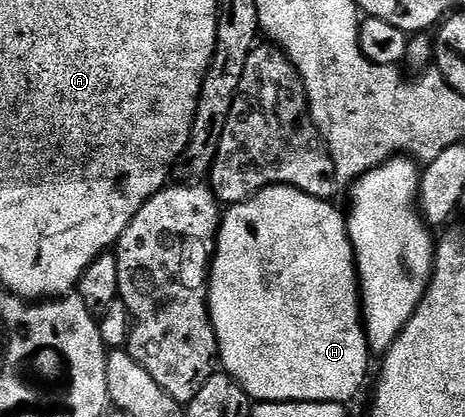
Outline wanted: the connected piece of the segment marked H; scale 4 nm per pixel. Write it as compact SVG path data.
M270 185L246 201L237 202L221 214L218 239L208 270L208 300L210 322L214 325L218 340L220 365L225 372L251 397L258 401L350 401L362 389L366 372L370 369L372 354L366 342L366 330L362 324L360 308L360 286L358 271L354 263L354 248L350 242L350 232L346 230L346 217L330 205L329 200L309 197L304 191L287 185Z

